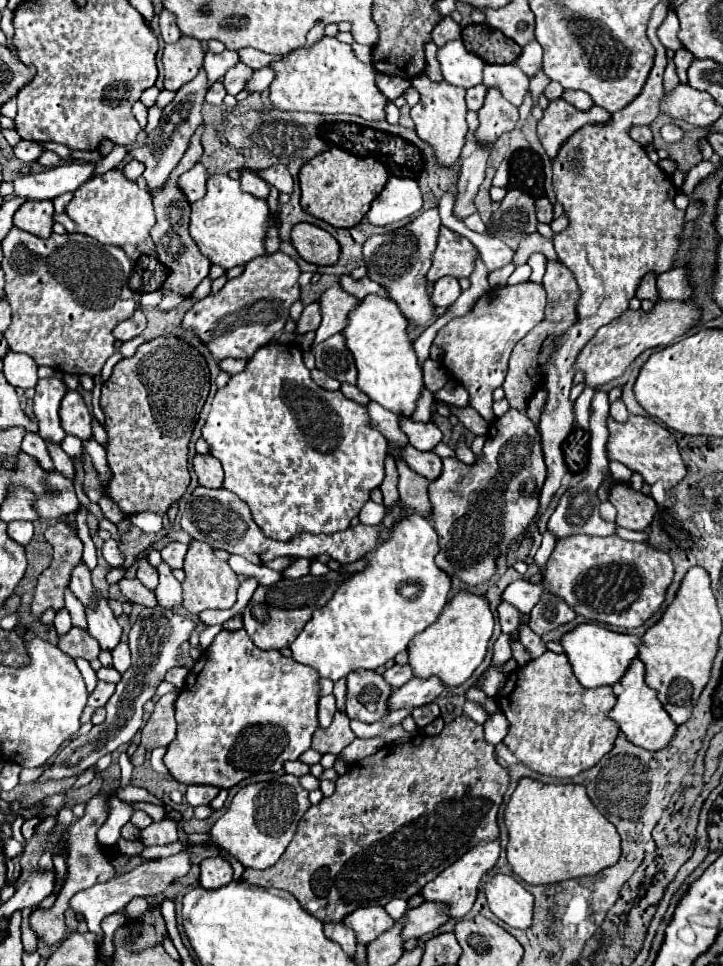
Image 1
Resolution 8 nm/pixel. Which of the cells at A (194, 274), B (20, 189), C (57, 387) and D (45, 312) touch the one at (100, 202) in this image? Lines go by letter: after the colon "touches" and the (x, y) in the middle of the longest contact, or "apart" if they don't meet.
A: touches (153, 211)
B: touches (82, 183)
C: apart
D: touches (98, 240)

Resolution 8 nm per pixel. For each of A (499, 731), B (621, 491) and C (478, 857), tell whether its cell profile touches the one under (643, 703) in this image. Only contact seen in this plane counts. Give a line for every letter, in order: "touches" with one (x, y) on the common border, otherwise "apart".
A: apart
B: apart
C: apart

